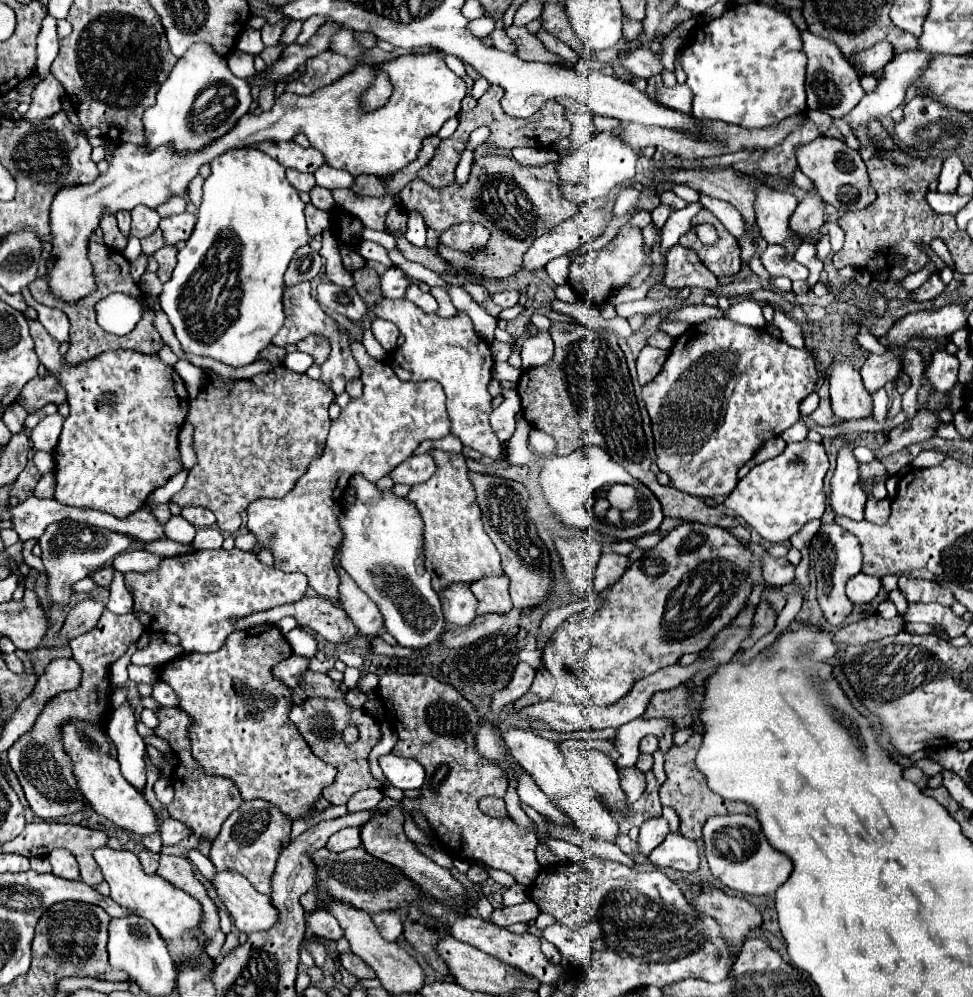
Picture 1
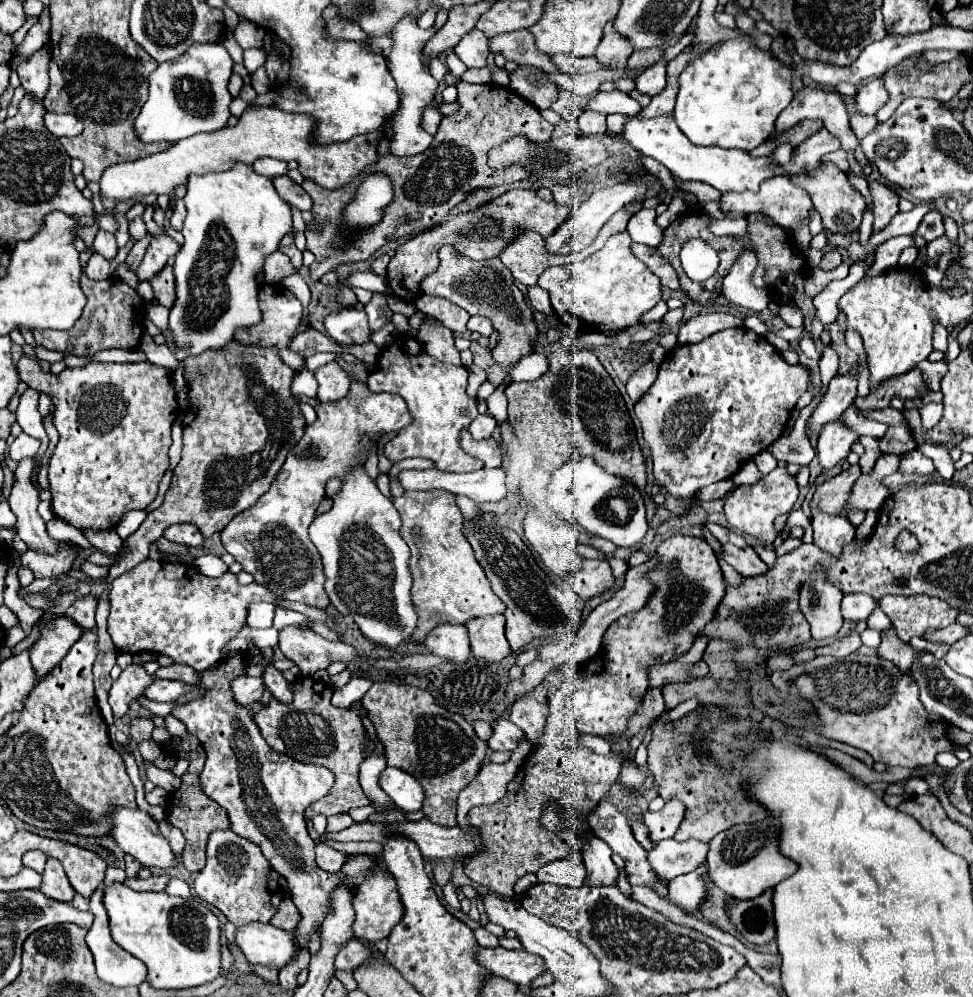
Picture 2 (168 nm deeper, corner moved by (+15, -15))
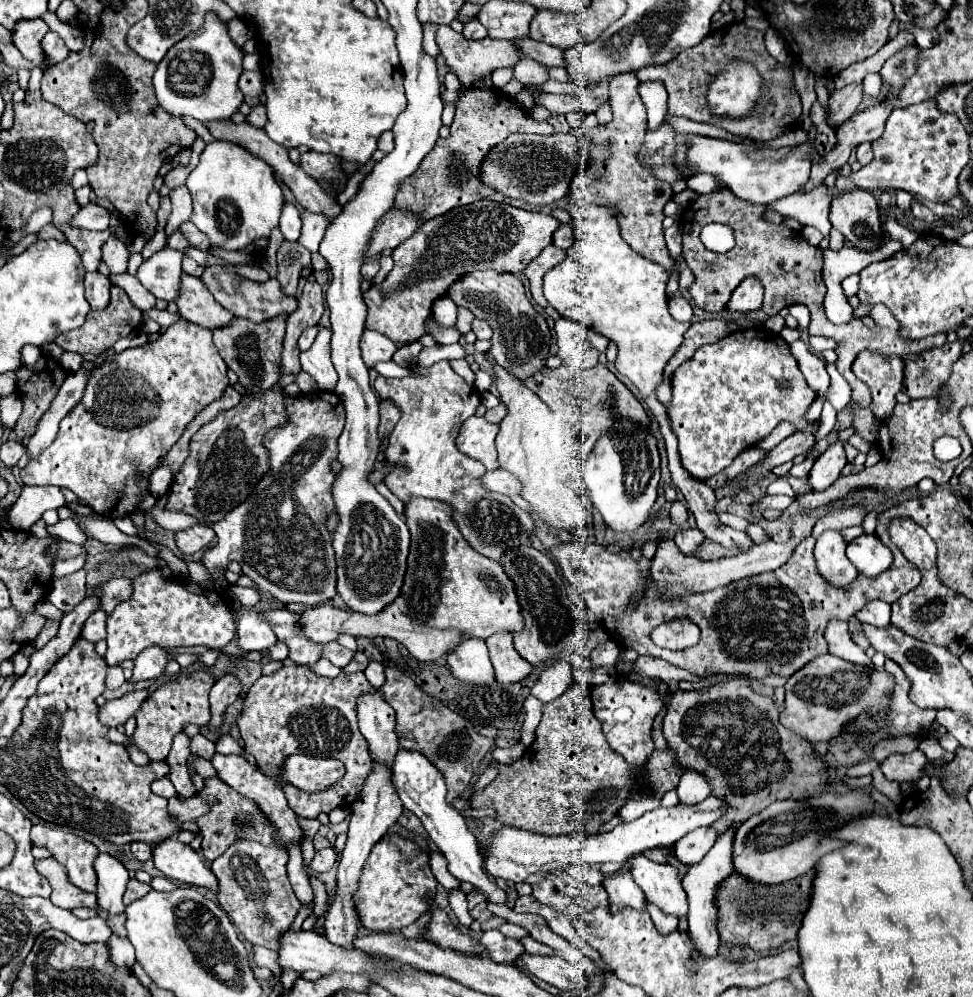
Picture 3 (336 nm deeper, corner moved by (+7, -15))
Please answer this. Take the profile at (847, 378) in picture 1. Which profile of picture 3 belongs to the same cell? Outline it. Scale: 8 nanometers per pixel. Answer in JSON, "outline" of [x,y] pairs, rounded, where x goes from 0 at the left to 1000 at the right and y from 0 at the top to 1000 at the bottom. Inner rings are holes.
{"outline":[[[860,442],[858,446],[854,446],[836,466],[836,470],[831,472],[831,486],[836,492],[848,492],[850,488],[854,488],[862,476],[864,470],[868,468],[871,458],[868,458],[868,450],[866,444]]]}

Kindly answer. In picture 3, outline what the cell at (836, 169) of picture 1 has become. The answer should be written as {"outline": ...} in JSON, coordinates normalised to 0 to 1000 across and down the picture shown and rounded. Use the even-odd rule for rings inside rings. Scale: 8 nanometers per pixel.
{"outline":[[[887,190],[858,198],[852,220],[856,228],[862,230],[868,240],[885,252],[901,252],[908,244],[910,236],[903,222],[901,200]]]}

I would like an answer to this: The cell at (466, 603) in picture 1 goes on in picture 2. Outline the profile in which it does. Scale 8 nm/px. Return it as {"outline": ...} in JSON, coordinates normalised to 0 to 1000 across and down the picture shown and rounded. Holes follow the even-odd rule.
{"outline":[[[451,625],[435,643],[439,651],[447,657],[453,657],[461,663],[476,665],[484,657],[482,639],[478,627],[464,627],[464,625]]]}

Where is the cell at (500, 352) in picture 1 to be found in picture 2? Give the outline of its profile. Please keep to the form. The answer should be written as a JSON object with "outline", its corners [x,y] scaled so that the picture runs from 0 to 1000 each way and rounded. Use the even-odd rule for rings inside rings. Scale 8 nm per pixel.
{"outline":[[[457,246],[453,248],[451,270],[433,282],[433,294],[457,298],[464,304],[476,308],[482,316],[501,318],[507,324],[507,328],[515,334],[513,346],[507,350],[507,360],[513,366],[525,368],[527,364],[531,364],[533,358],[546,354],[546,344],[552,336],[548,314],[542,308],[538,294],[529,288],[525,274],[517,268],[513,260],[501,262],[478,260],[478,256],[470,256],[470,250]]]}

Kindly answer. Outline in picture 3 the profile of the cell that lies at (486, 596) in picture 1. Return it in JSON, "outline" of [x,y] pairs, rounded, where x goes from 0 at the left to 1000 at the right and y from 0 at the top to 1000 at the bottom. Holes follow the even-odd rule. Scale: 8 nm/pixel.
{"outline":[[[511,635],[503,639],[501,643],[503,649],[503,659],[509,669],[509,679],[513,685],[533,685],[546,675],[546,667],[531,657],[527,649],[527,637],[525,635]]]}

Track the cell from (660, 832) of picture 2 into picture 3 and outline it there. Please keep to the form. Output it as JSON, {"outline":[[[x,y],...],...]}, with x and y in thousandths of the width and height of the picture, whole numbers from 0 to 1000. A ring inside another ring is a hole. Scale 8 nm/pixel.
{"outline":[[[704,773],[698,783],[696,795],[702,805],[718,805],[731,795],[731,789],[725,777],[720,777],[718,773]]]}

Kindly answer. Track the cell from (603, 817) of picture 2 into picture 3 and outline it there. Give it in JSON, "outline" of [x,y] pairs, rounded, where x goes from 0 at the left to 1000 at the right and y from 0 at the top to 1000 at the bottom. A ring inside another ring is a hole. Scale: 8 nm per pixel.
{"outline":[[[663,858],[649,862],[649,878],[661,892],[667,906],[675,908],[681,916],[692,920],[706,920],[706,898],[696,880],[696,872],[686,866],[671,866]]]}

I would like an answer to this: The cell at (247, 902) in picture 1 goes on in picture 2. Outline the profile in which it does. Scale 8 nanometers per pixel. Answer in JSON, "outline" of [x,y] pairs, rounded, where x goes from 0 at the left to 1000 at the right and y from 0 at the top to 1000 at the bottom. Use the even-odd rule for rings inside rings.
{"outline":[[[254,926],[252,930],[242,932],[242,948],[252,956],[256,966],[268,966],[268,968],[281,968],[291,970],[305,958],[305,948],[301,944],[301,938],[297,934],[285,932],[279,926]]]}

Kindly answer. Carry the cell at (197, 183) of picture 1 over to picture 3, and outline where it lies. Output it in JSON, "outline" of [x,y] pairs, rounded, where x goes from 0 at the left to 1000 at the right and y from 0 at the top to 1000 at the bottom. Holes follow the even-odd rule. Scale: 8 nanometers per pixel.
{"outline":[[[190,222],[190,224],[186,226],[186,232],[188,232],[190,238],[196,242],[198,248],[202,248],[202,250],[207,250],[207,252],[215,252],[215,250],[217,250],[213,236],[211,236],[209,232],[205,232],[196,222]]]}

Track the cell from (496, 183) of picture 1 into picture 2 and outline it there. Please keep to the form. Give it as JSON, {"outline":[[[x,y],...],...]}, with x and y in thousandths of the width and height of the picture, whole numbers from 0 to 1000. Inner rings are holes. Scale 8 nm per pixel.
{"outline":[[[540,232],[540,236],[531,236],[531,240],[527,240],[527,244],[523,244],[523,248],[519,248],[519,254],[515,254],[513,260],[525,272],[529,282],[535,282],[542,288],[548,288],[548,286],[552,286],[554,276],[564,268],[579,268],[579,266],[599,264],[603,258],[607,258],[605,250],[614,244],[614,240],[616,240],[616,237],[599,252],[585,254],[585,258],[570,258],[570,256],[564,256],[560,252],[556,236],[552,236],[550,232]],[[587,258],[591,258],[589,264],[587,264]]]}

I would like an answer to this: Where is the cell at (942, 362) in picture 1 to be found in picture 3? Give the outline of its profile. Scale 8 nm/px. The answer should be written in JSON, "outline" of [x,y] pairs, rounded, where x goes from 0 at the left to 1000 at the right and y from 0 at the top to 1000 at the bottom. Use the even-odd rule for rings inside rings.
{"outline":[[[885,352],[877,362],[877,374],[895,390],[895,410],[901,420],[912,420],[920,408],[920,394],[928,388],[928,360],[905,360],[897,352]]]}

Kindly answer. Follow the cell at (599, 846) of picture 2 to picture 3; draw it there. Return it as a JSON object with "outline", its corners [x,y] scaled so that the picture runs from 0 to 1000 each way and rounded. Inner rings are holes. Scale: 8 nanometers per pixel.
{"outline":[[[628,876],[622,878],[620,890],[626,896],[626,904],[630,910],[651,910],[655,914],[665,914],[663,898],[659,890],[651,884],[649,876]]]}

